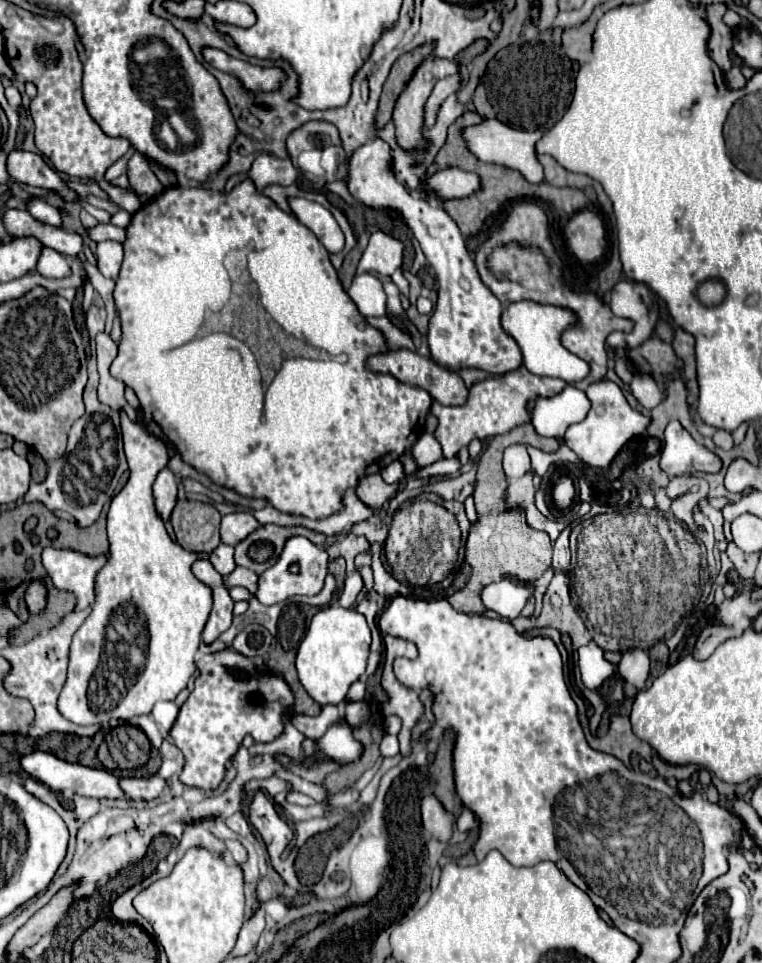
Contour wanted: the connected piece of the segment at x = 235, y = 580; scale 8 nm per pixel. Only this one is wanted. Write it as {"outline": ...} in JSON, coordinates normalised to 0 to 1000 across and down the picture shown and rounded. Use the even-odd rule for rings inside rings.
{"outline":[[[311,588],[298,600],[295,600],[295,609],[303,611],[303,609],[322,609],[329,617],[337,615],[337,609],[340,609],[340,598],[335,594],[329,594],[327,590],[319,590],[319,588]]]}

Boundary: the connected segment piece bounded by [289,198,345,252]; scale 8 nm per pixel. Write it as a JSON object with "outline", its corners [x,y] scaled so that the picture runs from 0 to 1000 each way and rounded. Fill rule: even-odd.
{"outline":[[[382,206],[379,208],[382,218],[387,220],[390,228],[400,233],[432,262],[445,262],[453,253],[450,241],[442,235],[440,226],[432,218],[427,218],[421,212],[400,208],[400,206]]]}

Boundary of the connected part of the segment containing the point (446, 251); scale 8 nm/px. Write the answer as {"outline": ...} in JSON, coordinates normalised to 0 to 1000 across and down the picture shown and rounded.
{"outline":[[[482,145],[482,150],[471,152],[461,162],[458,162],[458,170],[455,170],[455,195],[461,199],[463,206],[474,208],[479,214],[487,216],[513,216],[521,218],[526,222],[526,226],[531,228],[531,233],[537,235],[537,239],[545,243],[547,251],[552,253],[552,260],[558,262],[568,285],[573,289],[573,303],[576,303],[576,314],[573,320],[563,332],[563,345],[560,345],[560,357],[566,359],[566,374],[571,374],[576,380],[602,386],[605,382],[629,382],[644,388],[663,388],[663,386],[673,386],[678,384],[686,374],[684,374],[684,363],[678,359],[678,355],[665,349],[655,336],[657,330],[657,314],[650,309],[650,305],[629,291],[629,282],[621,274],[621,270],[613,264],[610,258],[610,249],[600,237],[600,233],[587,224],[587,220],[581,216],[576,216],[573,212],[563,212],[555,206],[539,204],[534,199],[534,195],[529,191],[524,191],[524,187],[518,187],[518,181],[513,179],[513,154],[505,145]]]}

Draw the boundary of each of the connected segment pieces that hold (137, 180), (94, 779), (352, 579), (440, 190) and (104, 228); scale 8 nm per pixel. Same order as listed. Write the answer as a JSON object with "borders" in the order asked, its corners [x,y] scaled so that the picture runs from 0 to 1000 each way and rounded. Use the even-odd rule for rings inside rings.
{"borders":[[[[177,158],[175,164],[169,166],[169,172],[167,172],[167,181],[169,181],[169,191],[172,195],[188,204],[203,204],[211,199],[211,189],[203,185],[203,181],[198,179],[196,174],[196,166],[185,160],[185,158]]],[[[43,781],[38,785],[28,787],[28,795],[30,800],[35,800],[46,810],[62,814],[67,820],[72,822],[83,822],[83,820],[98,820],[106,827],[119,827],[119,829],[167,829],[164,822],[156,816],[156,808],[148,806],[140,800],[127,800],[127,798],[117,798],[117,795],[106,795],[106,793],[91,793],[85,789],[72,787],[64,781]]],[[[469,593],[457,596],[451,603],[450,615],[445,617],[445,627],[450,631],[459,631],[476,607],[478,604]]],[[[589,174],[560,185],[560,195],[568,197],[573,206],[608,206],[629,195],[629,183],[621,179]]],[[[127,233],[122,237],[112,237],[112,241],[125,251],[133,251],[133,249],[161,251],[164,249],[164,239],[161,237],[154,237],[154,235],[146,235],[146,233]]]]}

